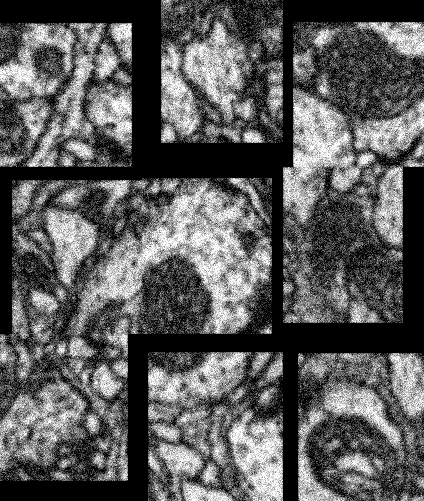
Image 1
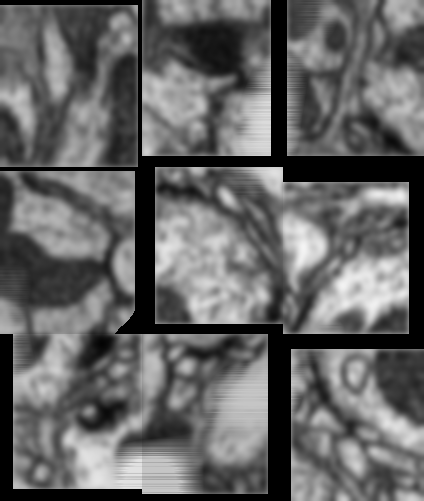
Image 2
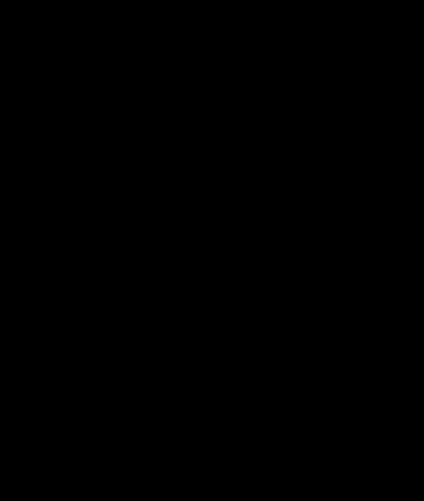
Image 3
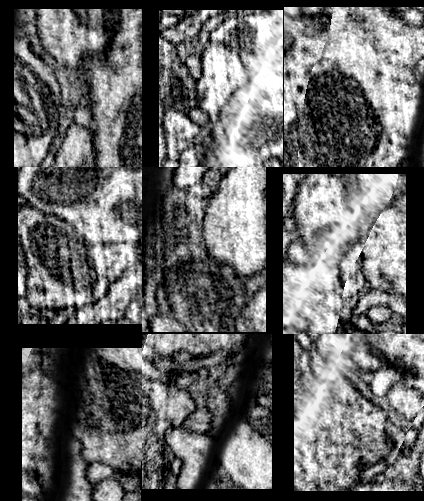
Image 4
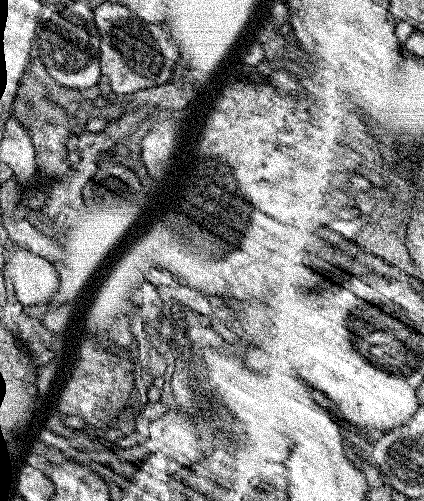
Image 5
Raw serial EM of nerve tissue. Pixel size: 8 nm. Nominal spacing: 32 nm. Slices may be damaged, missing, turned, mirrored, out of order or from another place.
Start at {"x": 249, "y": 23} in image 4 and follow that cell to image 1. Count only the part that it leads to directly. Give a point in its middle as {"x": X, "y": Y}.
{"x": 95, "y": 199}

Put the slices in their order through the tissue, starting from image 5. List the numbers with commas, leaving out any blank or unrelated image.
5, 2, 1, 4

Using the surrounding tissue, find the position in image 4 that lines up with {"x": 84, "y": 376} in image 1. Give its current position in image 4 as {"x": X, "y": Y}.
{"x": 378, "y": 390}

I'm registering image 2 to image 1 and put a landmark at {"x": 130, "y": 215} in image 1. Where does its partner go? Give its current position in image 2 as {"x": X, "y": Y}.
{"x": 361, "y": 234}

